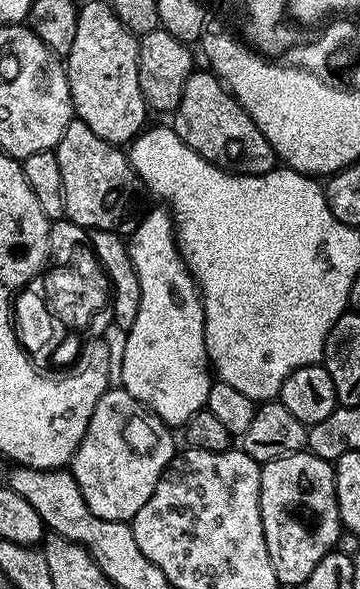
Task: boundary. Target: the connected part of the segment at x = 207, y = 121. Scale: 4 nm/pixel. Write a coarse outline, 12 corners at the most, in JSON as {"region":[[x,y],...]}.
{"region":[[193,71],[176,135],[227,173],[276,168],[269,139],[214,73]]}

